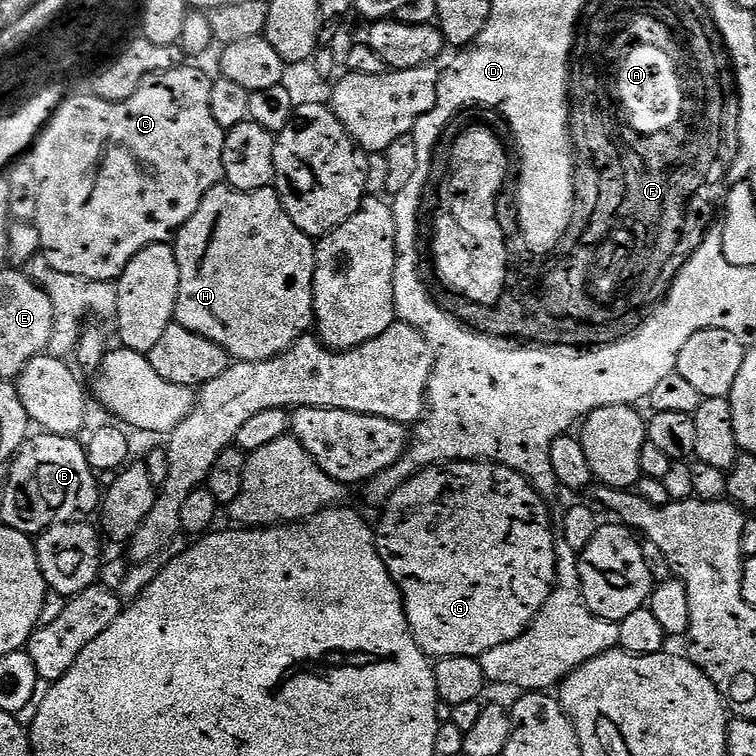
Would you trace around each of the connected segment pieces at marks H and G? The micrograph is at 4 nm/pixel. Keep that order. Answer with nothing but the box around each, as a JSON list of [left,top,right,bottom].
[[174,182,316,362],[375,460,558,658]]

